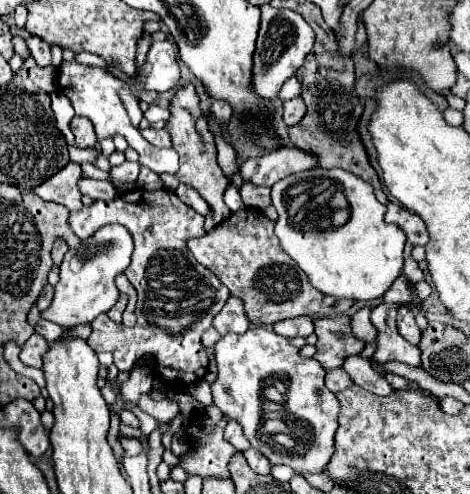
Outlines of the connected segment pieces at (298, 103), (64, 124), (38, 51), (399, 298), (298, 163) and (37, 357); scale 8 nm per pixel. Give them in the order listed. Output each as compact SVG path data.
M300 97L284 101L284 121L286 121L286 125L292 127L292 125L300 123L300 119L304 119L304 111L306 111L306 105Z
M54 91L50 97L52 97L52 110L54 111L57 127L60 127L60 131L66 135L66 141L72 147L76 147L76 139L74 139L69 127L70 121L75 116L70 99L64 93L60 93L60 91Z
M30 37L26 39L28 47L30 47L30 53L34 57L34 61L40 65L40 67L48 67L50 61L52 61L52 51L50 51L50 45L44 43L42 39L36 39L36 37Z
M400 275L396 279L396 283L392 283L392 287L382 295L384 303L408 303L410 301L410 291L408 291L408 279L404 275Z
M286 145L262 157L248 159L240 167L240 175L244 181L252 181L254 185L272 187L276 181L288 177L290 173L306 171L312 167L318 167L316 155L308 155L306 151L300 151L294 145Z
M34 333L34 335L22 345L20 359L22 359L22 363L26 363L26 365L30 365L30 367L42 367L42 355L44 355L46 349L48 349L48 341L42 339L40 333Z

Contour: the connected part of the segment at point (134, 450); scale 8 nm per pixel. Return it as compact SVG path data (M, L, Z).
M120 435L120 437L118 437L118 441L120 441L120 445L122 445L122 449L124 449L124 455L126 455L126 457L132 457L132 455L138 455L138 453L140 453L140 443L138 443L138 439Z

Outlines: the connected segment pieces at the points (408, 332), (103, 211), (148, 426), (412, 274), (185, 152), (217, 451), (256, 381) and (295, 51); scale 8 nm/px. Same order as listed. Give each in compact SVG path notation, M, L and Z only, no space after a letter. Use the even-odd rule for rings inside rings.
M402 305L400 309L398 309L398 331L400 331L400 335L406 339L406 341L410 341L410 343L418 343L420 341L420 329L418 329L418 325L414 323L414 315L412 315L412 311L406 307L406 305Z
M134 189L130 193L122 193L114 201L94 201L94 205L84 205L78 213L70 213L70 227L74 229L74 233L80 239L86 239L100 227L112 225L112 223L124 225L134 239L134 259L132 259L130 267L126 269L126 277L138 291L138 303L136 303L138 319L136 319L134 327L126 327L120 323L118 333L92 333L86 339L88 345L96 353L110 351L114 355L114 365L120 371L130 371L138 357L152 355L156 361L156 367L152 367L152 371L158 377L166 379L170 387L180 389L184 385L200 381L206 375L206 367L208 367L208 353L206 353L200 337L206 329L212 327L214 315L218 315L222 311L224 303L230 297L230 291L216 279L216 275L212 271L208 271L204 265L200 265L194 259L194 255L188 251L188 245L186 245L188 239L202 237L206 233L204 217L198 215L186 203L182 203L176 197L176 193L172 193L172 191L144 191L144 189Z
M124 402L125 409L128 409L140 419L140 431L144 433L144 435L150 435L154 429L160 429L162 433L168 429L168 425L166 423L158 423L156 419L152 419L150 415L146 415L146 413L142 413L140 409L138 409L137 405L129 404Z
M406 243L406 247L404 247L404 267L402 267L402 273L416 285L418 281L424 279L424 273L422 273L422 269L418 267L418 263L412 259L410 251L412 251L412 245Z
M186 85L182 91L176 93L176 97L170 103L170 135L172 135L172 147L180 155L180 169L176 173L176 179L184 185L194 187L200 197L210 205L212 209L212 219L216 225L220 225L224 219L230 217L230 209L222 201L224 189L230 185L222 169L218 167L216 161L216 145L214 145L214 135L208 129L208 119L198 107L198 95L194 91L194 85Z
M222 419L220 427L216 427L214 435L212 435L186 463L182 463L182 467L188 471L188 475L200 475L200 477L208 477L208 475L212 475L212 477L228 477L228 459L236 453L236 449L234 449L230 443L224 441L224 437L222 437L224 425L226 425L226 419Z
M258 325L242 335L226 333L214 349L218 361L218 379L212 385L214 405L226 417L236 419L242 425L250 445L272 465L290 465L296 473L320 473L334 453L334 433L338 429L340 413L340 401L324 385L324 367L320 367L314 359L302 357L300 349L286 337ZM272 375L288 377L288 393L286 401L278 405L270 403L268 411L268 401L262 395L262 389L264 381ZM290 437L294 443L288 443Z
M262 5L262 23L254 51L254 69L252 69L252 91L264 99L278 99L282 85L298 71L304 63L304 57L314 45L314 31L304 21L304 17L290 9L274 9Z

